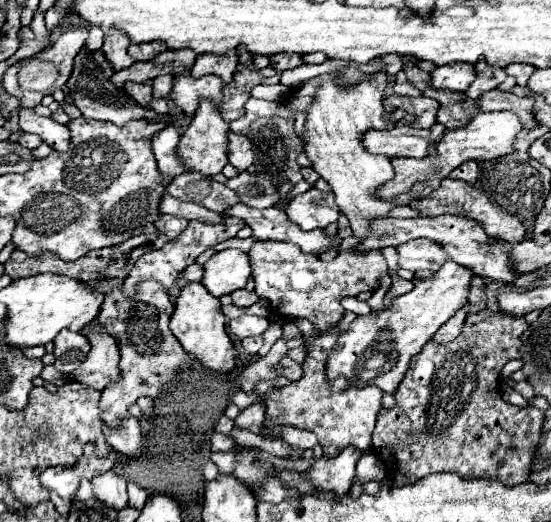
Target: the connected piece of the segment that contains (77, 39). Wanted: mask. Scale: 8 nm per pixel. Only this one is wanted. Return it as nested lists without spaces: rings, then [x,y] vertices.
[[[90,25],[72,27],[72,29],[64,31],[52,47],[46,47],[38,54],[39,59],[56,63],[58,81],[54,83],[54,89],[62,87],[68,81],[68,77],[72,73],[72,61],[74,61],[76,53],[82,49],[82,45],[86,43],[88,29],[90,29]]]

